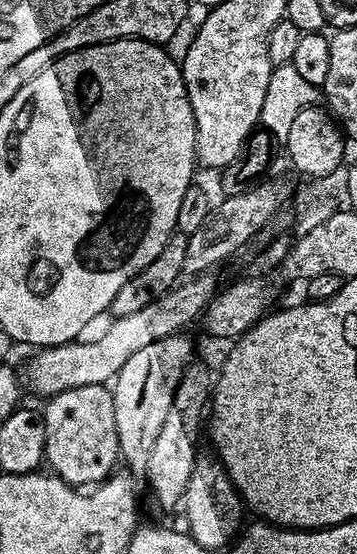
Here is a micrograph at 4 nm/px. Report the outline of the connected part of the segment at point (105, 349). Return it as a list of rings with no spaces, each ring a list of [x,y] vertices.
[[[196,274],[179,281],[174,289],[160,296],[160,300],[152,300],[152,304],[146,305],[140,312],[113,319],[109,323],[111,326],[91,342],[75,340],[59,346],[43,346],[31,353],[34,355],[26,366],[26,374],[24,370],[24,382],[29,393],[31,390],[34,394],[43,394],[43,399],[49,400],[68,388],[80,388],[88,384],[106,386],[113,383],[120,368],[128,364],[132,352],[140,352],[140,348],[148,348],[148,344],[156,344],[156,340],[164,340],[185,331],[185,326],[205,311],[207,304],[220,290],[216,274]]]

